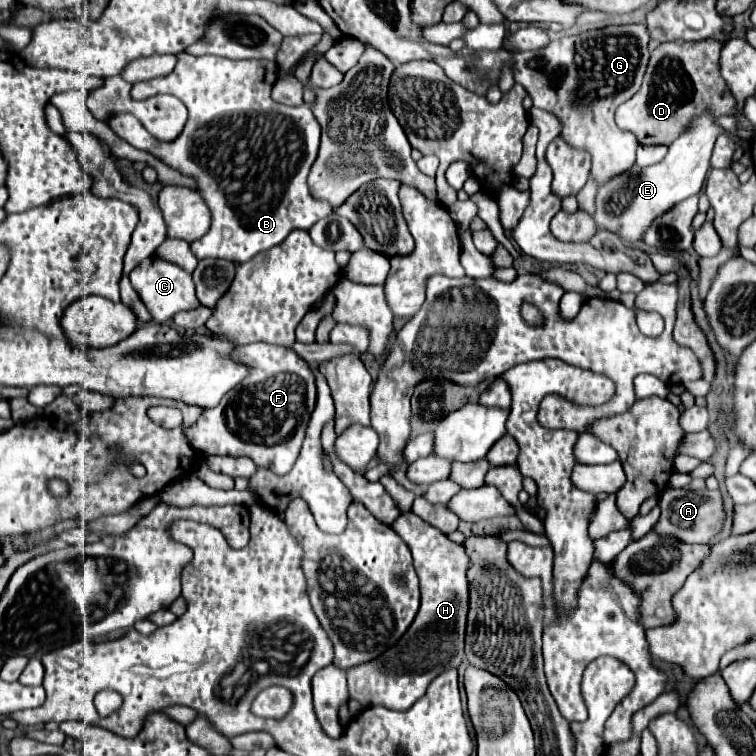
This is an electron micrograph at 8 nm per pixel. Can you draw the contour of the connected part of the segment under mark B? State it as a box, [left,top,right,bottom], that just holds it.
[131,53,333,263]

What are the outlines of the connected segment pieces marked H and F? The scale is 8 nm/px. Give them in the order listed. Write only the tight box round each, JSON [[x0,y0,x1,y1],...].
[[347,511,471,711],[183,343,315,475]]

